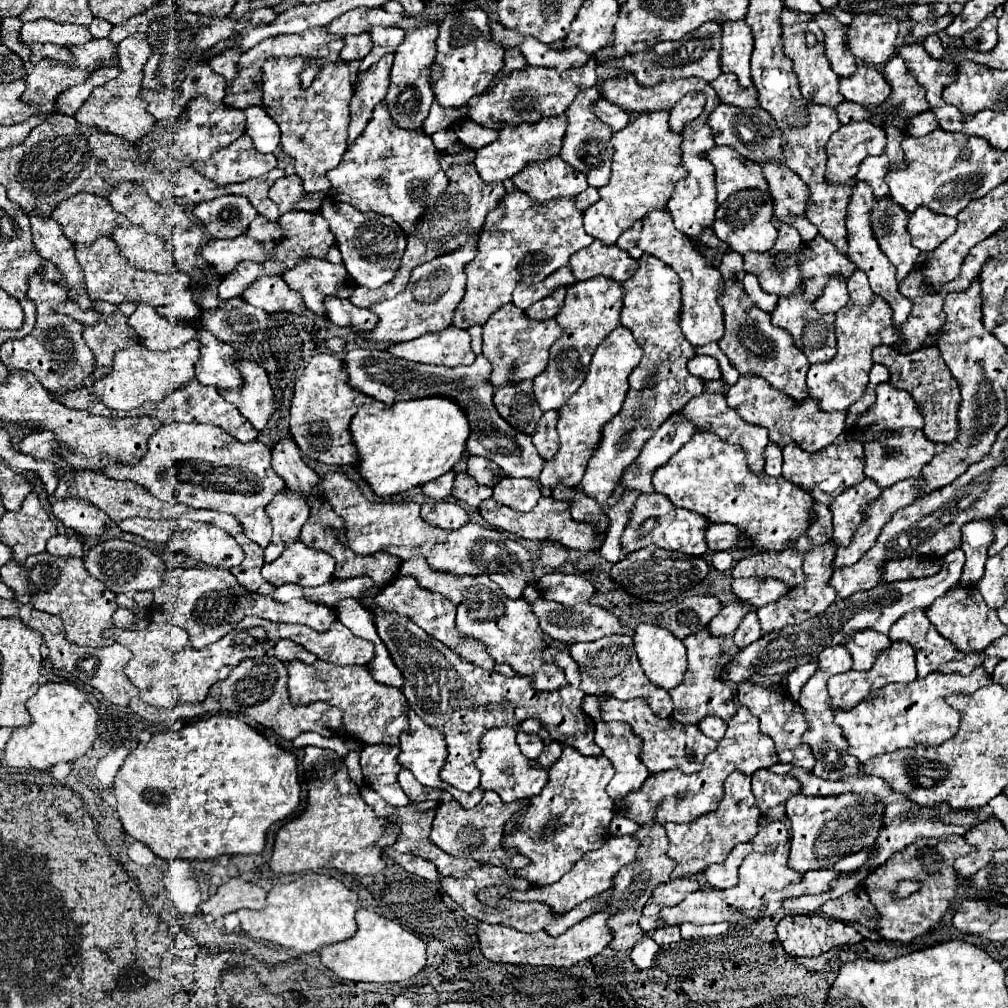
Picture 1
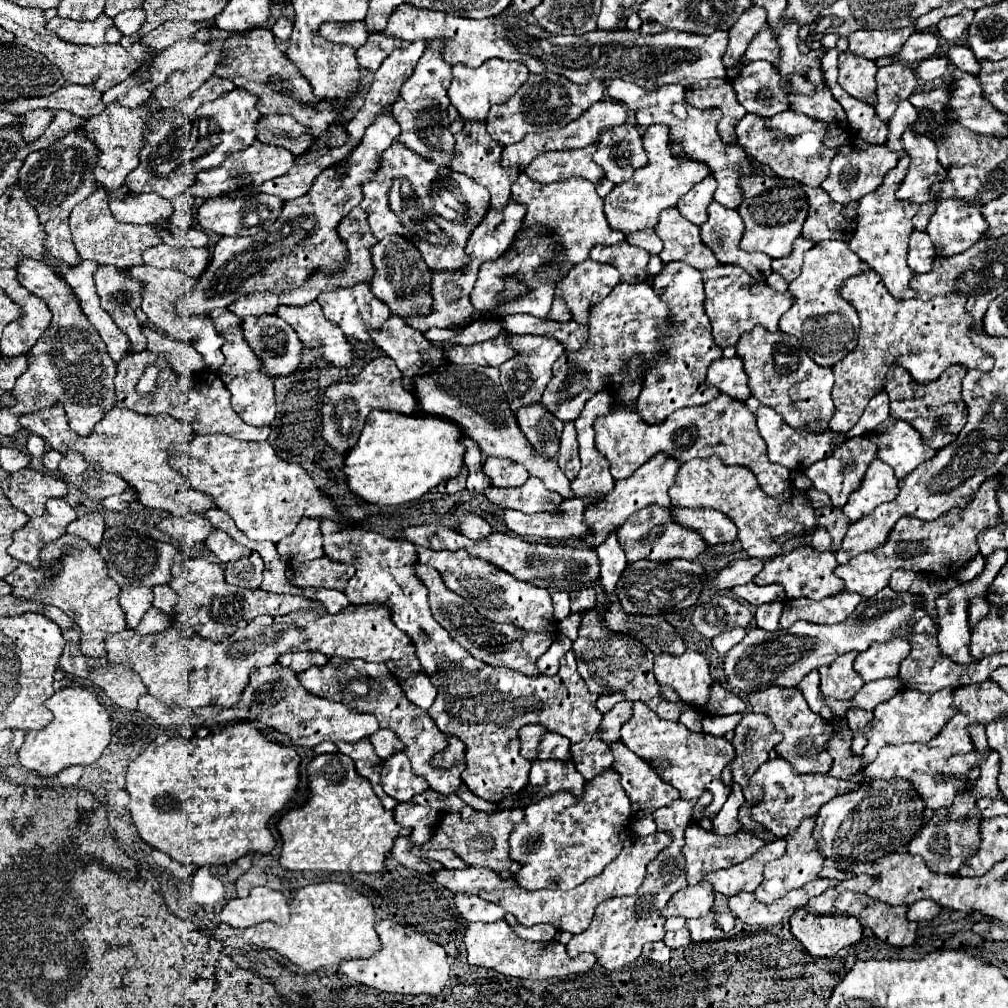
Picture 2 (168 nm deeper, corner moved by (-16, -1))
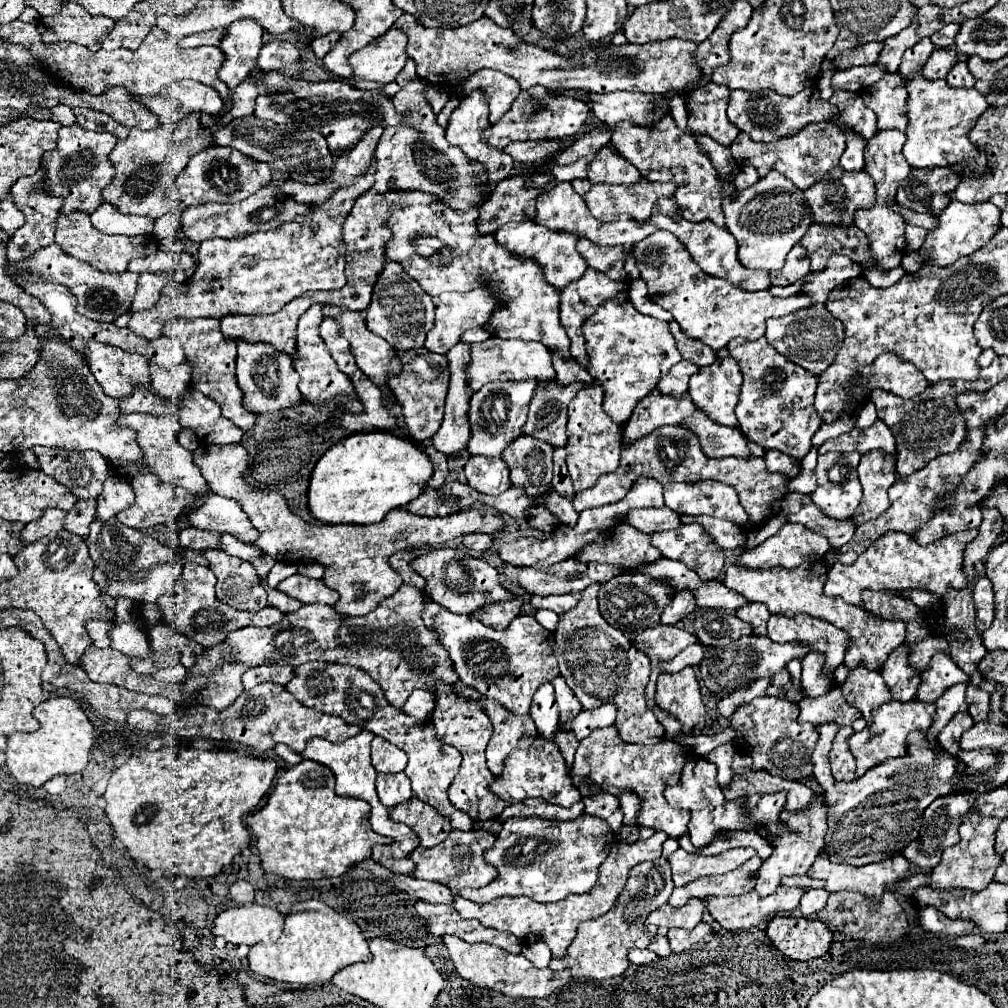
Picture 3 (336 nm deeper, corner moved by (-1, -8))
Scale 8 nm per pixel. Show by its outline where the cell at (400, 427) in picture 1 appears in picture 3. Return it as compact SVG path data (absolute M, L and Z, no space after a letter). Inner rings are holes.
M357 432L333 444L331 450L317 462L309 478L307 506L311 514L315 516L315 520L327 522L331 526L335 524L377 524L389 510L409 504L419 494L419 490L423 490L423 486L429 482L431 470L433 466L429 462L429 456L421 454L415 442L395 436L391 432Z

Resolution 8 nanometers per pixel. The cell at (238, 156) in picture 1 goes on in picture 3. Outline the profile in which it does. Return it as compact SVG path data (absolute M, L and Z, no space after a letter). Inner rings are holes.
M211 146L199 154L195 154L185 170L179 174L179 178L167 188L167 198L179 200L185 206L199 206L207 202L219 202L219 204L235 204L249 194L255 194L261 186L267 186L271 182L271 170L267 162L255 162L243 154L239 154L233 148L227 148L231 152L215 152L217 146ZM203 158L203 160L201 160ZM203 164L203 168L201 168ZM209 164L209 166L207 166Z

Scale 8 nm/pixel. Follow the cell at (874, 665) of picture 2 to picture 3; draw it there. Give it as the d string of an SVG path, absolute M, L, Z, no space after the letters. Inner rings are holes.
M853 670L849 672L845 684L841 686L845 700L863 712L867 726L871 726L871 712L885 702L891 702L891 692L885 686L879 672L873 670Z

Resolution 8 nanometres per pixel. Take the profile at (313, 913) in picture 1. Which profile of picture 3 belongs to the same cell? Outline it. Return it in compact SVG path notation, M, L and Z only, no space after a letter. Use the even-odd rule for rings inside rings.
M321 900L297 902L293 910L285 916L283 936L275 944L251 946L249 952L249 966L253 972L269 980L299 986L327 984L345 966L369 960L371 960L369 944L363 938L359 926L353 920L337 914Z

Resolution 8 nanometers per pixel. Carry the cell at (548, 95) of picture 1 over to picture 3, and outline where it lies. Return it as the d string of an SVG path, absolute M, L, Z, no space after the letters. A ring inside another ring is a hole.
M533 86L523 90L513 102L513 108L501 116L497 124L483 132L485 142L495 148L505 148L509 142L515 140L561 140L577 134L589 116L589 106L581 100L567 98L567 96L553 96L543 86Z

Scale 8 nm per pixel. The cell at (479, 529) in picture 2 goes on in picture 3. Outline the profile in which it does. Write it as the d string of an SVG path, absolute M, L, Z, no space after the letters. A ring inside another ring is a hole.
M469 534L463 538L463 546L475 552L487 552L493 546L493 538L487 534Z

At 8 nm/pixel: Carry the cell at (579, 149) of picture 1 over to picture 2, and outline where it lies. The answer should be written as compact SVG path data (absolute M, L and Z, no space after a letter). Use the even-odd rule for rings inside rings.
M628 123L602 131L594 145L594 161L604 169L606 179L616 185L624 183L624 179L628 181L636 167L648 161L638 129Z

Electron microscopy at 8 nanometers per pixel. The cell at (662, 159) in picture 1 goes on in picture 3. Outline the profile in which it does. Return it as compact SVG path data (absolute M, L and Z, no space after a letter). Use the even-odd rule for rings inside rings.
M645 178L633 186L613 186L613 184L593 184L585 194L585 204L591 214L601 220L613 220L617 214L629 214L635 220L645 220L651 214L651 208L657 204L657 198L673 198L673 184L645 182Z

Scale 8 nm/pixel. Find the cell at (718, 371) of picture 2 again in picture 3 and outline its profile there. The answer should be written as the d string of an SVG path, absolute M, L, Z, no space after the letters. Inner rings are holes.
M717 358L689 380L689 396L717 424L737 426L735 406L739 402L741 382L743 374L735 358Z

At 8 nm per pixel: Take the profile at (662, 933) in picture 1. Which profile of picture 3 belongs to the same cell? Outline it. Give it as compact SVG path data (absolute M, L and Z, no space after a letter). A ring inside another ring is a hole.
M655 936L649 944L649 950L655 952L657 956L669 956L671 948L669 948L669 942L667 942L667 936Z

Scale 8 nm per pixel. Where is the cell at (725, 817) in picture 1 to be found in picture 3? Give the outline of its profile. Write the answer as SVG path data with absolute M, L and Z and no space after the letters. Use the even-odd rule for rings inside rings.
M683 848L669 856L669 866L673 872L675 886L685 886L701 876L711 874L727 874L739 868L743 862L755 856L753 848L731 848L717 856L703 856L703 854L689 854Z

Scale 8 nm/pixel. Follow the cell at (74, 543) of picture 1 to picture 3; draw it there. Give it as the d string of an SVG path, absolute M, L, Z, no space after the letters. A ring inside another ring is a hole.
M77 500L77 504L67 512L65 518L65 530L77 534L77 536L87 536L89 534L89 524L95 520L95 508L97 500Z

